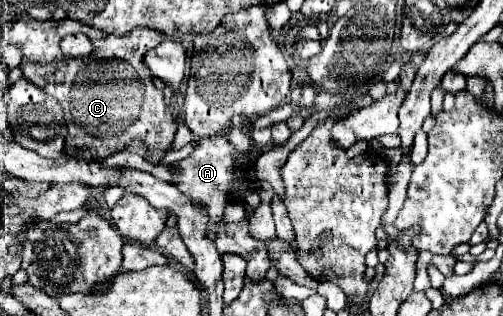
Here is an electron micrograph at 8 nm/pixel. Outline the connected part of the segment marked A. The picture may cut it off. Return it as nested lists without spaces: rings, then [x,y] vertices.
[[[212,136],[212,138],[206,138],[206,140],[198,140],[198,146],[196,150],[188,156],[190,160],[180,160],[176,164],[178,168],[178,176],[174,178],[174,184],[192,200],[204,204],[208,208],[208,214],[210,214],[210,222],[208,222],[208,236],[214,238],[216,234],[216,224],[224,224],[222,220],[222,212],[224,212],[224,204],[228,202],[228,188],[232,186],[232,176],[230,172],[242,172],[244,168],[236,170],[234,168],[234,150],[232,146],[228,144],[226,136]]]

